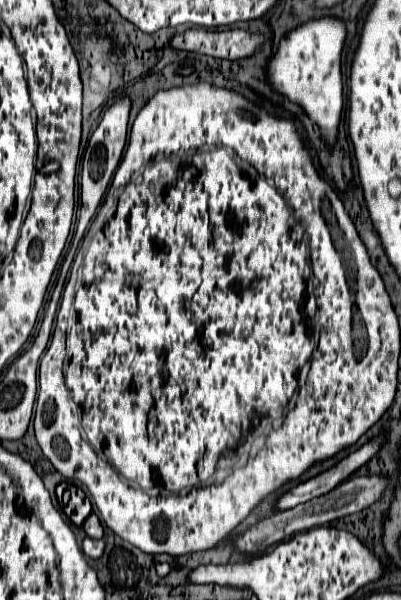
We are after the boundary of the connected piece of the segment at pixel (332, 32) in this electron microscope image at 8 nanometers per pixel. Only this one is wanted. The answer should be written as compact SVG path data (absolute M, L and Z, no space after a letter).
M336 18L310 20L308 24L290 32L278 46L276 56L270 60L268 78L274 90L290 102L302 106L310 120L320 126L320 136L326 144L334 144L338 122L342 116L342 70L340 54L344 44L344 24Z

